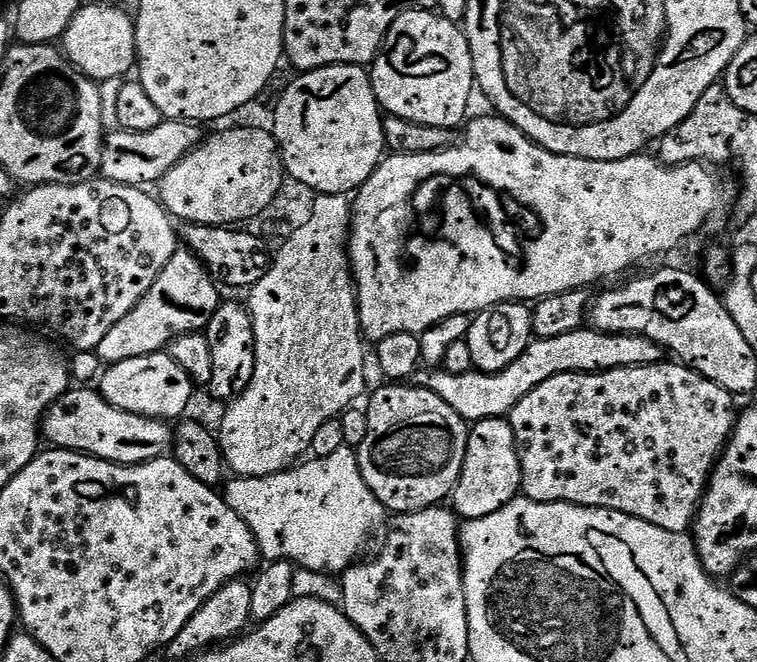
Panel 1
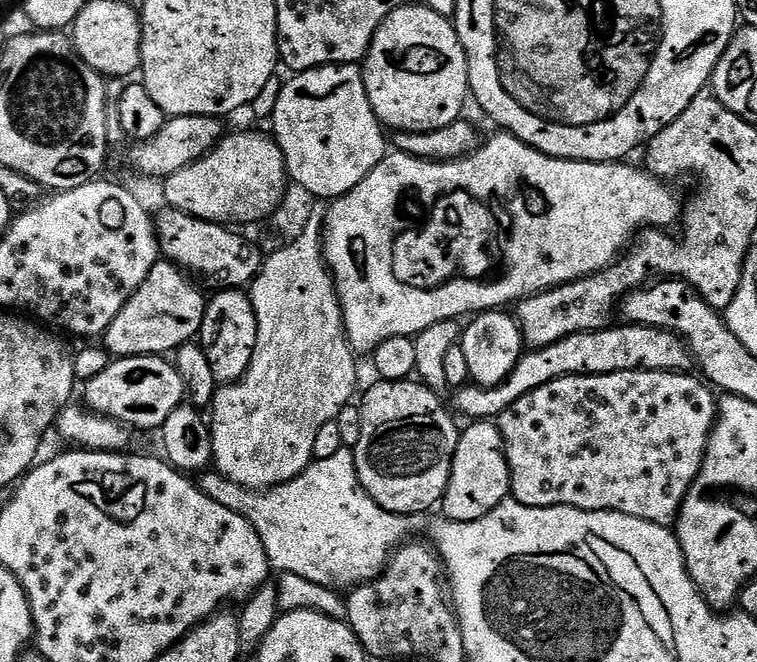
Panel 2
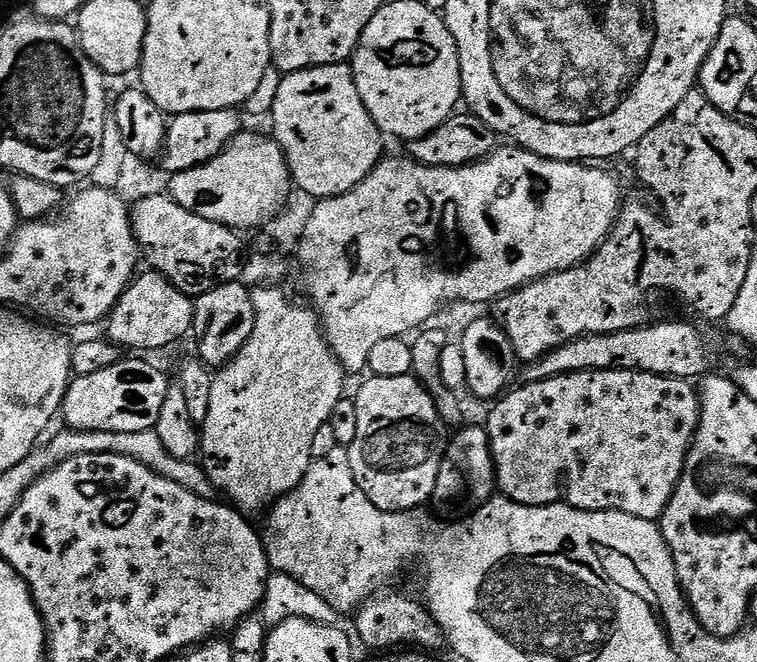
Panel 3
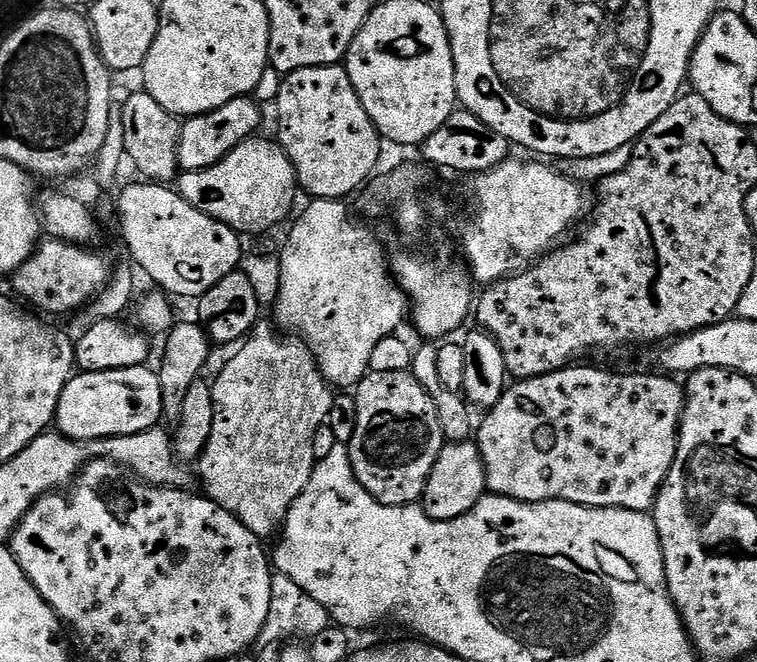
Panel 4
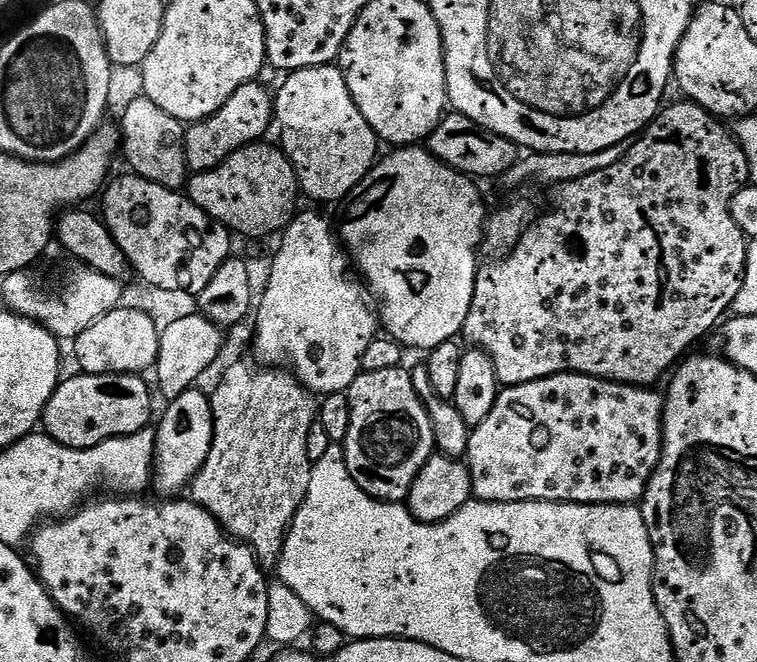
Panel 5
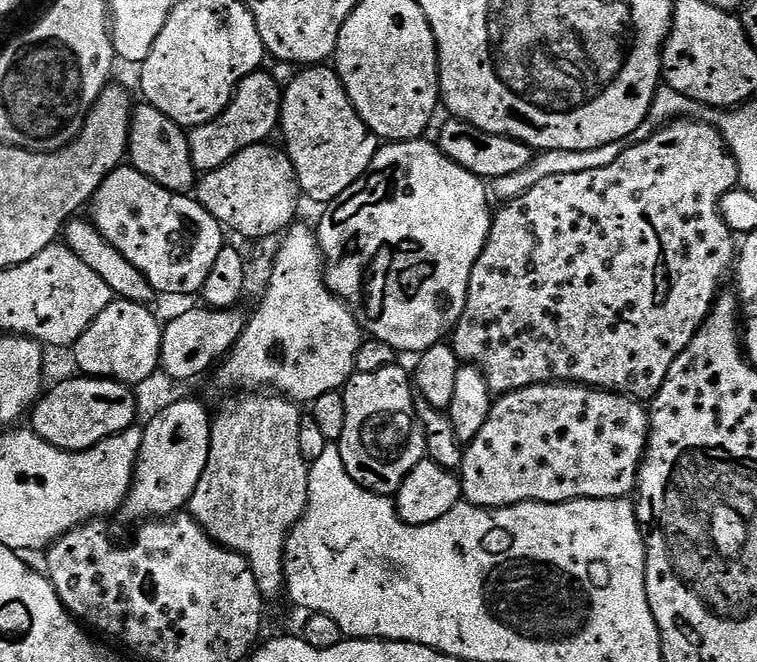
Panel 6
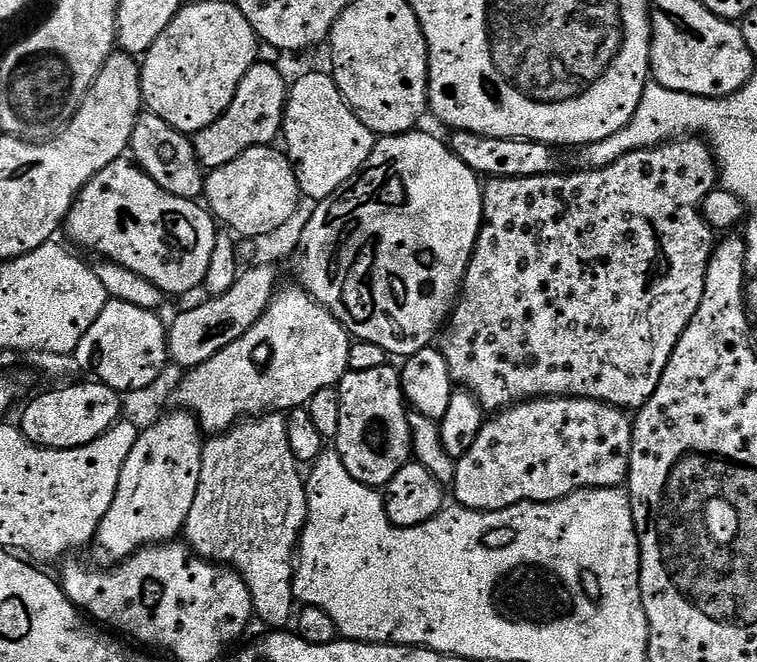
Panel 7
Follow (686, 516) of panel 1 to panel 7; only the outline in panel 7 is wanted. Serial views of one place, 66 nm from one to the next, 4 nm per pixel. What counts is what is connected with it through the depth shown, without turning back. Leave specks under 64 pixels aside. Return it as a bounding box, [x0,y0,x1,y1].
[450,396,633,512]

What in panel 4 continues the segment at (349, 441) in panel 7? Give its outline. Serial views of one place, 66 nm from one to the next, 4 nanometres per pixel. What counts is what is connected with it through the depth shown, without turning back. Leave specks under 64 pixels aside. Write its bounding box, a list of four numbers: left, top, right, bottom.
[348,371,446,504]

